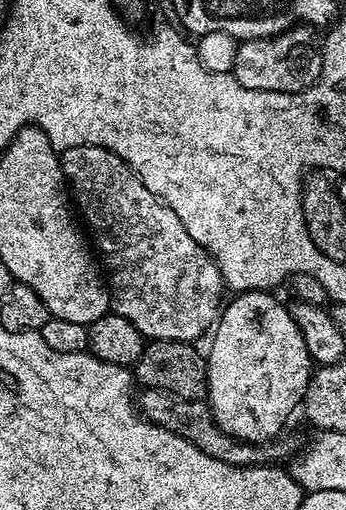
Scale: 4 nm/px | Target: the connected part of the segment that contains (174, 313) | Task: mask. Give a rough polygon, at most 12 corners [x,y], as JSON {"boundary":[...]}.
{"boundary":[[61,152],[113,314],[194,343],[218,260],[116,153]]}

